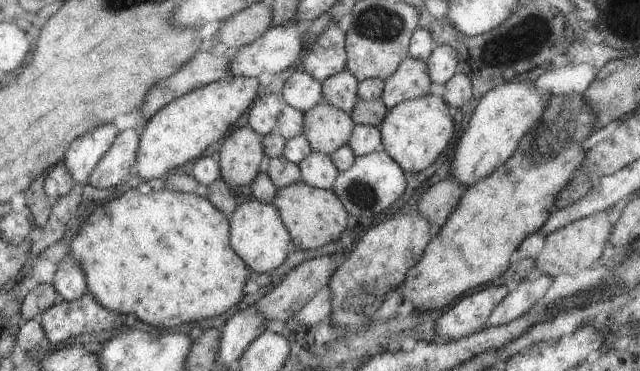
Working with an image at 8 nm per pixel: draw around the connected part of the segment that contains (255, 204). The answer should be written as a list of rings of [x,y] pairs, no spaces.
[[[264,156],[259,166],[259,174],[248,184],[255,199],[237,205],[229,214],[228,222],[229,246],[234,254],[241,258],[245,266],[258,273],[277,268],[289,252],[287,246],[289,246],[290,238],[287,229],[281,222],[277,209],[270,203],[277,189],[267,176],[268,162],[269,159]]]

